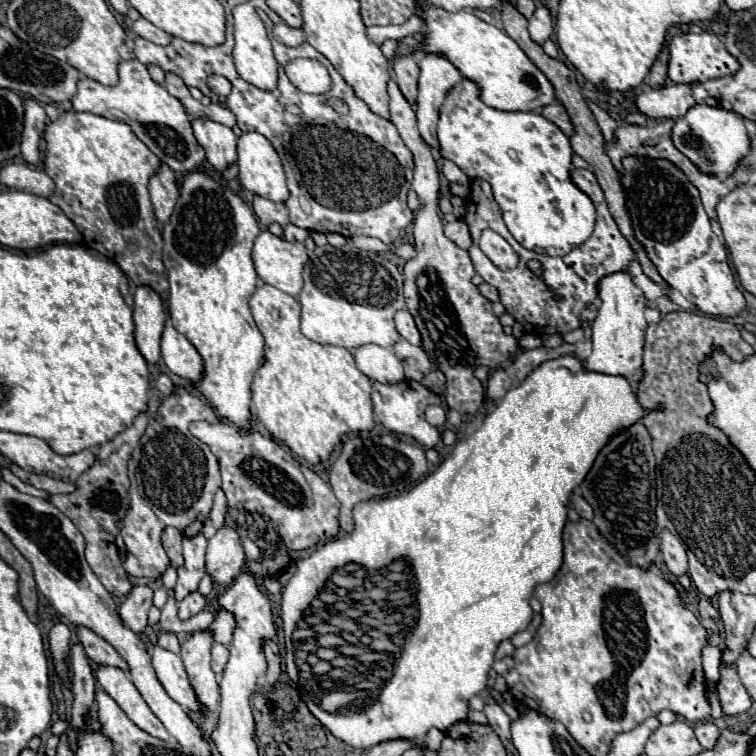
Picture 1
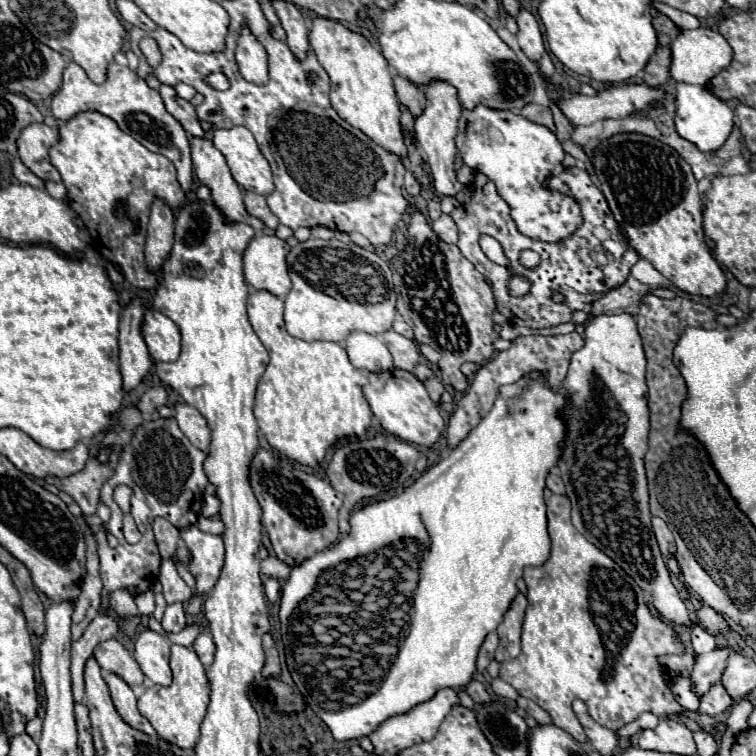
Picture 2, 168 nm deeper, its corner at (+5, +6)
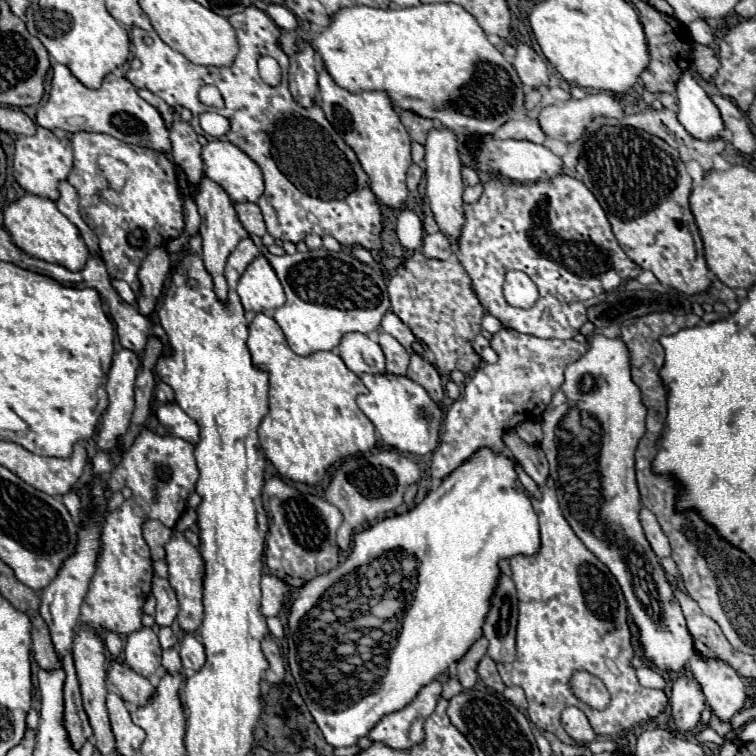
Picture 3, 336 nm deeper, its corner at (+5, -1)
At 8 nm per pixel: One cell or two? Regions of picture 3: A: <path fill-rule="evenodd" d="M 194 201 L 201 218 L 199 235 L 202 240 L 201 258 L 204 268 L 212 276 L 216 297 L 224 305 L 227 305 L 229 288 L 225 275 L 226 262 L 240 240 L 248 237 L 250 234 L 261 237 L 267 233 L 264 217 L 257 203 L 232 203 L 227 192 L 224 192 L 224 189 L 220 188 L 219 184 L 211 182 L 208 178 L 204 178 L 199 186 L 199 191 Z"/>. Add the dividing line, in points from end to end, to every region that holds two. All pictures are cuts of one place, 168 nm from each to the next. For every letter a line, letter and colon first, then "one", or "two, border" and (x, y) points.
A: two, border (233, 203), (237, 220), (249, 234)

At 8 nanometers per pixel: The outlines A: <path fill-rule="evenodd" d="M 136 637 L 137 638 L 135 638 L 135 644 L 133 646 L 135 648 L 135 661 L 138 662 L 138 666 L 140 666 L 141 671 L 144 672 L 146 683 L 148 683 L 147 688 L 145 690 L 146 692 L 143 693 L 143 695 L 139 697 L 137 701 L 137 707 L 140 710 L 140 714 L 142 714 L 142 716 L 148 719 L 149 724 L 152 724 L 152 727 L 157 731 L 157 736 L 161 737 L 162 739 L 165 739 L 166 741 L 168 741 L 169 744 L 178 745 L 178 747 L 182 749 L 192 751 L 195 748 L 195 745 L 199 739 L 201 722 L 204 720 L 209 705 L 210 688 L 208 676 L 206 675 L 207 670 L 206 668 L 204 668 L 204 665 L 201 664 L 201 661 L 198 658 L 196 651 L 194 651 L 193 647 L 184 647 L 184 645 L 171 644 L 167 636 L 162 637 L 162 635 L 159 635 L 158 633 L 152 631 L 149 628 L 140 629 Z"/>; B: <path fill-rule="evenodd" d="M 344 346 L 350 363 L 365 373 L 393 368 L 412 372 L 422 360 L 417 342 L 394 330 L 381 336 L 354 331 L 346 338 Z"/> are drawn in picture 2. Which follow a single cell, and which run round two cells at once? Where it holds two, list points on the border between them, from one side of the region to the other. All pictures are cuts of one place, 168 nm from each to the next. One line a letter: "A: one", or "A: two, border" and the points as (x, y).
A: two, border (171, 644), (168, 657), (168, 667), (172, 673), (171, 682), (168, 685), (148, 684)
B: two, border (381, 336), (380, 338), (392, 357), (394, 367)

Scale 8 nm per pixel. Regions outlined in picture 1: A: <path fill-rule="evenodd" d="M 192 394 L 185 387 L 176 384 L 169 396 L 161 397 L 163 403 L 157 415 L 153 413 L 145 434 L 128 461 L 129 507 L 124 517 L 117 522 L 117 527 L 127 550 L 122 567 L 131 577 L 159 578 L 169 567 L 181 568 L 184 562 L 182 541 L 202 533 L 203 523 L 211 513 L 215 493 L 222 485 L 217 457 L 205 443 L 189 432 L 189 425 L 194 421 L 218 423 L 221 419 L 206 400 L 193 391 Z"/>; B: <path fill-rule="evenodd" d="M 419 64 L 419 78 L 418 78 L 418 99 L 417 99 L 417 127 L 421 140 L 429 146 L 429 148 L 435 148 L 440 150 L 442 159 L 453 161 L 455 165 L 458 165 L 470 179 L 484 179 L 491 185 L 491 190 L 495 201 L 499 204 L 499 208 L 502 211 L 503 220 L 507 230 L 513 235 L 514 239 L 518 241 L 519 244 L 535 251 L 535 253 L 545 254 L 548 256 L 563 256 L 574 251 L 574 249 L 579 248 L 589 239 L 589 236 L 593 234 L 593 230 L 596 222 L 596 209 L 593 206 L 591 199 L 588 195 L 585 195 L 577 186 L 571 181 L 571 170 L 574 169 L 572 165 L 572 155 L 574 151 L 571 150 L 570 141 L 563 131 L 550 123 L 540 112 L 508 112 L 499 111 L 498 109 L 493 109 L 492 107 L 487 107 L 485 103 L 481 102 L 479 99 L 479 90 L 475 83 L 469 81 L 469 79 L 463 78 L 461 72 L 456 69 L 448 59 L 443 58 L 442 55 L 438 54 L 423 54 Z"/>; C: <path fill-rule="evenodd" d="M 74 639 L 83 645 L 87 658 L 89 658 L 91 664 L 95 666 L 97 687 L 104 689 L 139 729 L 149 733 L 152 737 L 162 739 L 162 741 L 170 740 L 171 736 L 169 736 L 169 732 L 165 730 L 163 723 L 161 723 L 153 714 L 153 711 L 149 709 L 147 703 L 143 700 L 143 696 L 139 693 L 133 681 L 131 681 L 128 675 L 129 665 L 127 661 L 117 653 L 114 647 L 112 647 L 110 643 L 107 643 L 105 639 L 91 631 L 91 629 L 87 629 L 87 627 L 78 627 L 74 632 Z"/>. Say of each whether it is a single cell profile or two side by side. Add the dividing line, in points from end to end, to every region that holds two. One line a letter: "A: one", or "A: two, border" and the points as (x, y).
A: two, border (185, 538), (172, 525), (168, 525), (161, 532), (160, 541), (170, 566)
B: two, border (463, 78), (446, 94), (439, 111), (435, 129), (440, 149)
C: two, border (95, 667), (98, 665), (116, 666), (127, 673)

